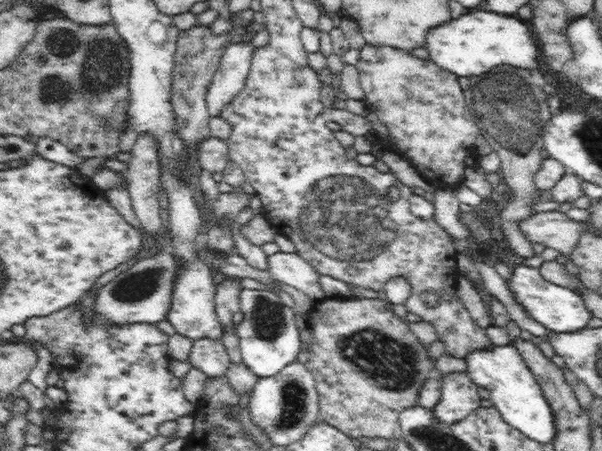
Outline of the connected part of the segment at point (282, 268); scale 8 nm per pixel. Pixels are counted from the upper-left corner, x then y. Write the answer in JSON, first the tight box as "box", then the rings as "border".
{"box":[267,251,325,299],"border":[[[279,251],[267,256],[268,272],[273,279],[288,286],[293,286],[310,299],[325,299],[320,289],[321,274],[307,261],[296,253]]]}

